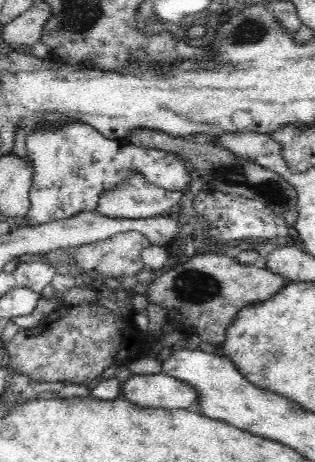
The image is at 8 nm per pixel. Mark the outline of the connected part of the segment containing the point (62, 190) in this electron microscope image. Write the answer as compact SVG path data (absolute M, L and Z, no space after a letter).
M71 116L54 120L48 126L34 125L33 129L27 132L27 156L33 162L35 175L29 194L31 207L24 218L32 225L62 220L76 216L78 212L96 209L100 192L120 184L122 178L128 176L132 170L137 170L145 176L148 182L166 190L182 190L188 186L188 182L191 180L184 161L175 152L144 148L119 139L104 138L94 127L88 126L88 123L78 120L78 118L74 120Z

